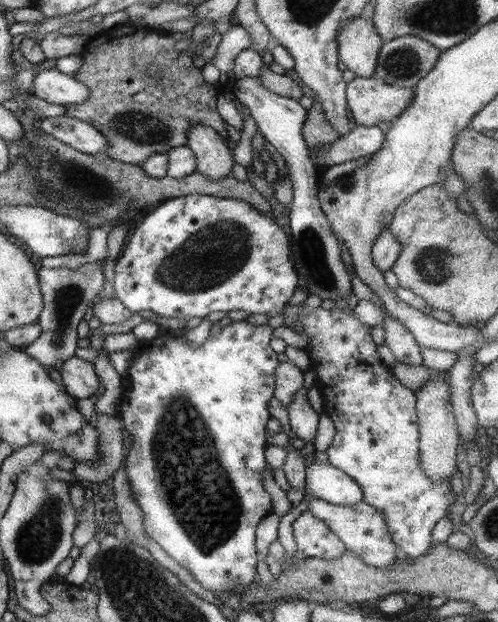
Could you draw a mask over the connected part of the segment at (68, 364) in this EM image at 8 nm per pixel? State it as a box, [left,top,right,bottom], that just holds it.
[58,357,100,400]

